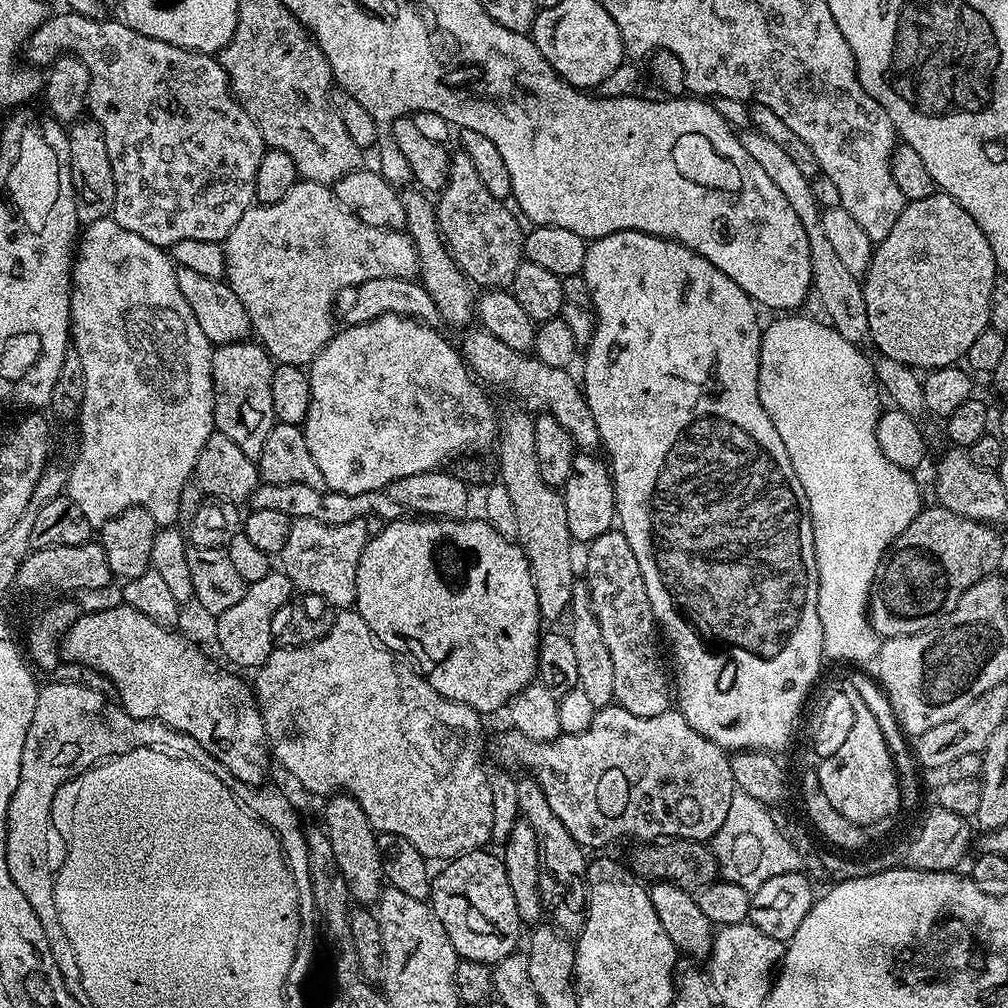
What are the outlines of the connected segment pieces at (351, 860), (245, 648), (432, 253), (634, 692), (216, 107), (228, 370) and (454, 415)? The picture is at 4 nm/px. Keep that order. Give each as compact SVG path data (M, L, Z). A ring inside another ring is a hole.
M337 794L323 801L324 821L322 827L330 838L330 846L334 846L334 858L338 862L338 870L342 870L342 878L348 887L349 897L357 905L372 906L380 898L380 889L385 887L384 871L378 850L376 829L370 826L362 806L352 796Z
M283 570L270 571L266 578L262 578L262 582L247 585L242 594L242 602L230 606L230 610L216 617L218 640L222 644L224 656L232 659L240 668L259 669L274 647L274 614L278 614L278 610L282 610L282 606L287 600L291 600L293 595L292 583Z
M405 191L402 195L402 206L406 206L406 222L404 228L406 235L412 239L416 247L416 259L418 261L418 280L424 285L424 289L434 298L434 306L438 306L441 321L448 324L468 324L476 316L477 293L467 276L460 271L452 253L448 251L447 244L440 234L440 227L436 221L436 210L433 201L423 191Z
M619 530L598 534L598 538L587 545L586 552L588 561L584 564L584 572L588 575L586 583L592 609L598 618L602 639L606 641L606 650L610 650L610 659L614 662L615 703L630 710L630 714L654 718L669 711L670 676L664 673L664 660L656 645L658 625L650 598L646 598L646 582L642 578L638 558L634 558L634 550L630 550L626 534Z
M100 18L100 48L96 48L96 56L100 56L100 68L108 68L108 72L96 72L96 68L88 68L90 86L86 108L91 119L97 120L102 126L106 154L110 154L110 170L114 170L116 197L111 219L116 220L118 226L130 230L130 234L138 234L138 238L146 238L146 242L165 250L171 249L178 242L186 242L187 239L223 242L230 230L238 226L238 218L242 218L242 214L253 207L256 198L254 174L258 174L258 162L262 162L266 145L258 126L252 121L250 114L246 114L246 110L236 101L232 89L228 87L228 75L219 59L206 52L191 52L185 48L170 46L170 42L158 42L158 38L138 34L120 18Z
M256 342L221 344L212 354L212 422L242 454L259 461L266 434L278 422L270 399L270 378L274 361Z
M388 312L385 316L374 318L365 324L350 324L340 329L332 339L324 345L324 349L312 359L307 369L310 382L310 410L306 414L304 423L304 437L306 446L314 457L318 470L322 470L322 478L326 478L328 488L333 492L344 492L347 496L363 497L363 492L376 492L387 489L390 482L398 478L406 478L410 474L422 474L433 470L443 469L451 460L467 457L467 452L484 452L495 445L498 440L498 412L492 409L485 389L474 379L471 371L466 367L463 355L431 324L422 324L411 316L398 316L395 312Z

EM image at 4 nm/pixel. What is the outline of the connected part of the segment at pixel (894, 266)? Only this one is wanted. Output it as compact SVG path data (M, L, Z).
M938 190L930 198L909 200L905 203L902 214L898 214L898 222L894 222L894 230L890 230L890 234L886 234L886 238L875 245L870 266L865 270L862 277L868 340L870 344L877 348L875 351L879 355L892 358L895 362L904 363L905 366L915 370L951 368L959 365L967 357L970 346L974 343L974 338L978 338L978 334L982 334L990 326L988 323L990 298L997 279L998 269L994 250L990 250L990 242L986 242L986 234L982 234L982 230L978 230L978 222L974 222L974 218L970 218L970 214L966 214L966 210L962 210L962 206L958 206L958 202L954 202L952 196Z

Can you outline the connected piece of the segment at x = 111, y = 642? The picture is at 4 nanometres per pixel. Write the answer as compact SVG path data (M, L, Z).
M122 603L116 609L105 612L84 612L65 633L62 645L65 661L85 664L96 672L101 672L114 687L120 691L118 703L121 708L139 720L158 720L170 726L175 732L189 736L200 746L201 753L213 756L229 777L237 776L239 783L260 786L265 783L264 775L270 765L270 749L264 719L260 707L256 705L253 685L228 672L223 672L217 661L200 653L186 638L176 630L158 626L150 622L146 614Z

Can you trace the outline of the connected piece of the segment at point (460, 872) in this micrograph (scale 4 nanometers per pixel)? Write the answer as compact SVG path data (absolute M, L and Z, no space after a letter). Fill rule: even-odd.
M477 850L474 852L464 852L461 856L455 856L453 860L447 861L443 865L444 868L440 873L435 873L434 879L430 884L430 903L434 914L438 918L438 922L442 922L442 930L446 930L446 938L450 938L450 946L454 946L457 957L462 960L477 960L483 964L489 966L496 963L496 961L501 960L502 958L509 956L512 952L517 951L519 942L522 940L522 932L520 936L520 928L522 929L522 921L520 915L518 914L518 905L514 902L514 890L510 890L510 878L506 878L506 866L504 865L503 859L499 855L496 856L489 850Z

